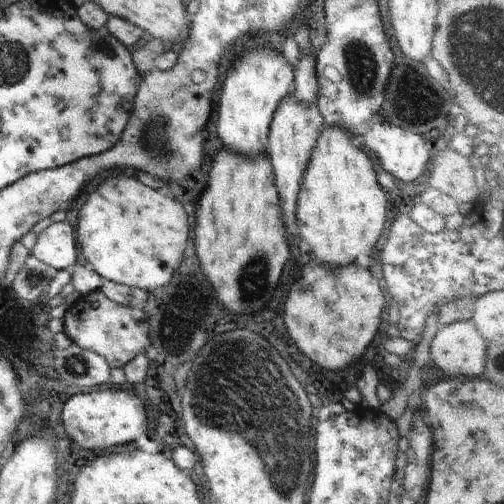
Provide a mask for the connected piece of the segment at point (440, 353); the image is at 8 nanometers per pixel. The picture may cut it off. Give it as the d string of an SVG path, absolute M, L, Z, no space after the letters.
M460 320L443 325L430 345L431 365L440 368L454 379L481 378L486 362L487 346L487 340L478 332L478 328L471 320Z

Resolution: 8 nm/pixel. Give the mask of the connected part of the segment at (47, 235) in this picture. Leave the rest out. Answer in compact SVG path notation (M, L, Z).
M67 220L52 223L37 236L31 256L56 270L66 269L76 263L75 231Z

